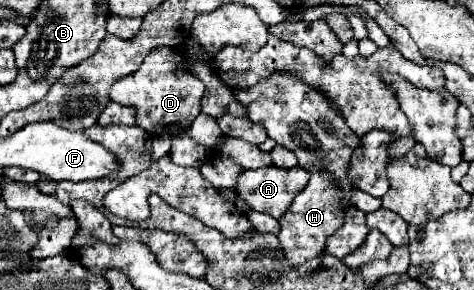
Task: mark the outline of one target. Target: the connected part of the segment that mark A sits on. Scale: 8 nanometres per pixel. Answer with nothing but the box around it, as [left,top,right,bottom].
[236,167,310,219]

